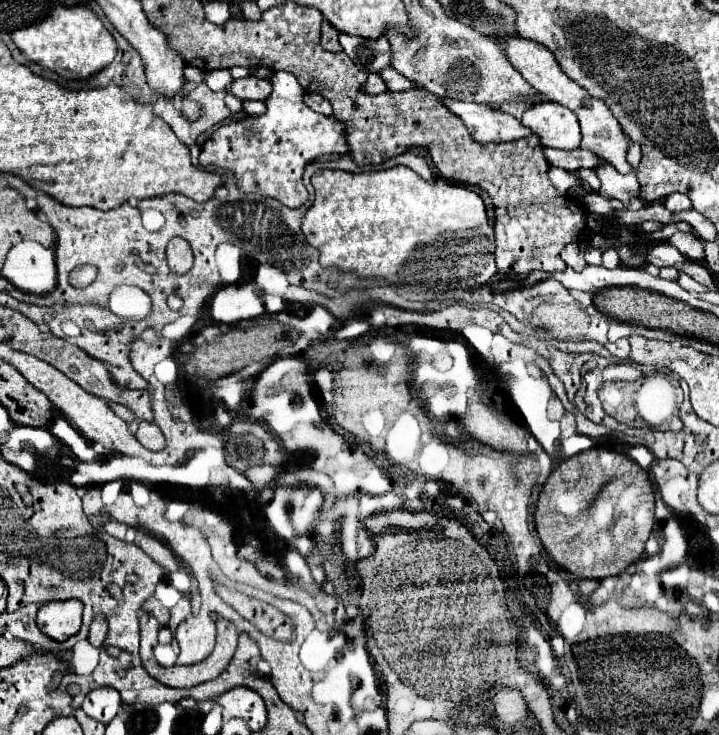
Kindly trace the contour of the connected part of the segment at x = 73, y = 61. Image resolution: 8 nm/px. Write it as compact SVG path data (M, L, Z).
M57 7L51 11L49 19L13 31L11 41L29 60L67 79L87 79L99 73L115 59L117 53L115 39L87 7Z

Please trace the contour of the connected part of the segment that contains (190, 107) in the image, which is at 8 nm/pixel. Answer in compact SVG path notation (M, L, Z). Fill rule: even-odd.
M183 97L183 99L179 101L179 109L181 109L181 113L185 113L187 119L195 119L195 117L199 115L199 105L195 105L195 103L189 101L187 97Z

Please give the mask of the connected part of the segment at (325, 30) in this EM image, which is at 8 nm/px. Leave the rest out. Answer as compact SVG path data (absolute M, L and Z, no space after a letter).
M323 21L323 25L321 25L321 45L323 45L323 49L333 51L333 53L341 51L339 31L329 21Z

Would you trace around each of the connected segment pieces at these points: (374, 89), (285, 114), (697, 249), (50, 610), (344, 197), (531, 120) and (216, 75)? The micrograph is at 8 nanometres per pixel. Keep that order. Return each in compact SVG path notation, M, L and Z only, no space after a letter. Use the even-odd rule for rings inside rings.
M371 73L371 75L367 77L365 91L367 91L367 93L371 93L371 95L377 95L377 93L387 91L387 85L385 85L385 81L383 81L383 77L381 77L379 73Z
M275 71L271 77L273 93L267 99L267 111L259 117L231 121L221 125L203 145L199 163L215 165L235 173L235 183L243 193L261 193L287 207L299 207L309 199L303 184L303 169L317 157L349 151L345 129L335 117L325 117L303 103L303 87L287 71Z
M675 233L673 245L689 259L703 261L703 243L693 233Z
M79 599L51 601L39 607L37 625L47 637L55 641L67 641L71 635L79 633L81 615L83 615L83 603Z
M397 165L391 169L383 169L383 171L367 171L367 173L347 173L347 171L339 171L339 169L323 169L317 171L311 177L311 183L315 187L315 201L313 205L307 209L301 229L307 237L307 241L319 249L319 263L321 267L339 267L345 273L355 273L359 277L375 277L375 279L387 279L387 281L397 281L401 285L405 285L405 289L419 293L419 291L449 291L449 289L475 289L481 285L489 283L489 277L493 277L493 273L497 271L495 267L495 237L493 237L493 229L489 227L487 215L485 215L485 205L481 201L481 197L463 187L463 185L453 185L447 183L443 179L437 181L425 181L421 179L415 171L411 171L409 167Z
M535 103L525 113L521 123L529 127L543 147L577 149L581 141L575 113L559 103Z
M215 69L215 71L207 71L205 73L205 83L213 89L213 91L227 91L231 85L231 71L229 69Z

